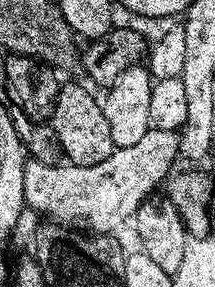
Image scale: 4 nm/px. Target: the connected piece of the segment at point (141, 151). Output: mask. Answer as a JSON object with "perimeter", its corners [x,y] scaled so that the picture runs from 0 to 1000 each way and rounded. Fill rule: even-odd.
{"perimeter":[[[707,446],[688,467],[656,474],[656,488],[637,488],[637,502],[544,516],[507,557],[470,557],[470,571],[428,578],[233,578],[158,557],[112,561],[98,578],[102,700],[130,721],[144,714],[172,742],[205,746],[205,763],[391,808],[530,819],[553,808],[535,801],[623,763],[647,718],[716,679],[702,672],[753,641],[758,617],[767,634],[819,589],[814,561],[842,551],[833,477],[819,456]]]}

